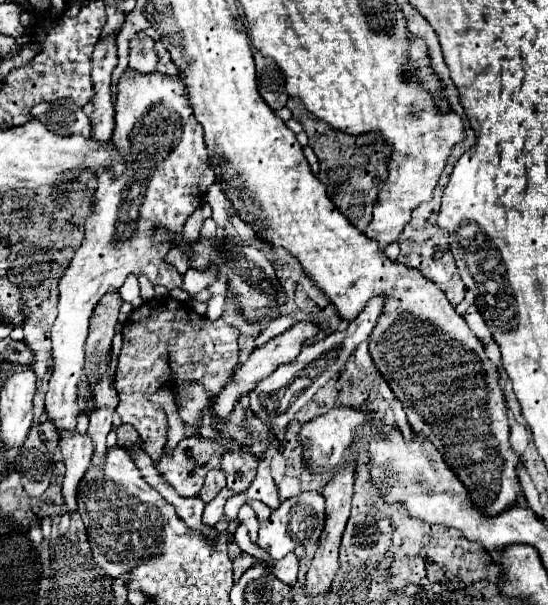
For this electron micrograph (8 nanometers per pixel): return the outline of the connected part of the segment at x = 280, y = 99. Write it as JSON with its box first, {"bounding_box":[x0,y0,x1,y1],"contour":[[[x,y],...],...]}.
{"bounding_box":[255,50,289,108],"contour":[[[255,50],[255,66],[257,66],[257,88],[259,88],[259,94],[265,102],[273,102],[275,104],[281,104],[281,108],[287,104],[289,96],[285,94],[285,88],[283,88],[283,74],[281,70],[277,68],[277,64],[269,58],[263,58],[257,50]]]}

